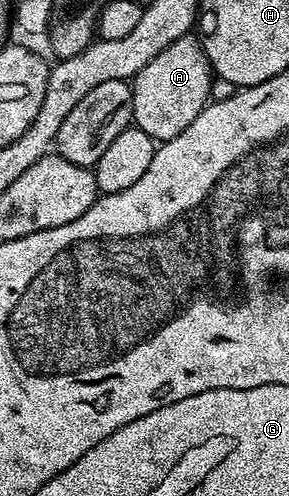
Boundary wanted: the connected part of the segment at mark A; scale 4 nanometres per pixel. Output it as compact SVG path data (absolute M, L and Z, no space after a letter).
M193 32L185 33L172 43L172 47L164 47L164 51L144 67L144 71L132 78L134 89L131 88L129 94L133 124L155 142L171 141L210 104L211 80L210 60L202 49L201 40Z

